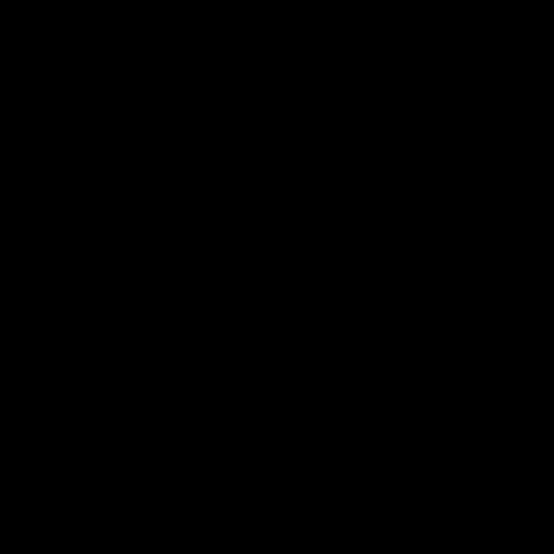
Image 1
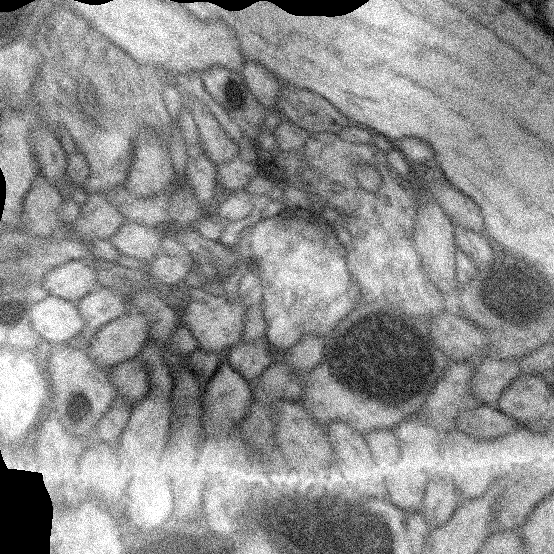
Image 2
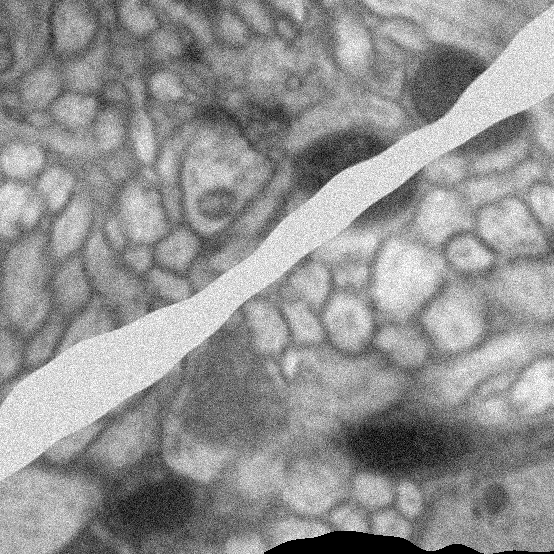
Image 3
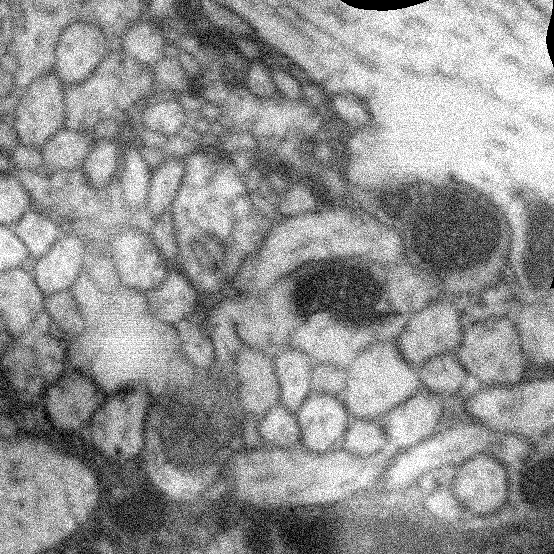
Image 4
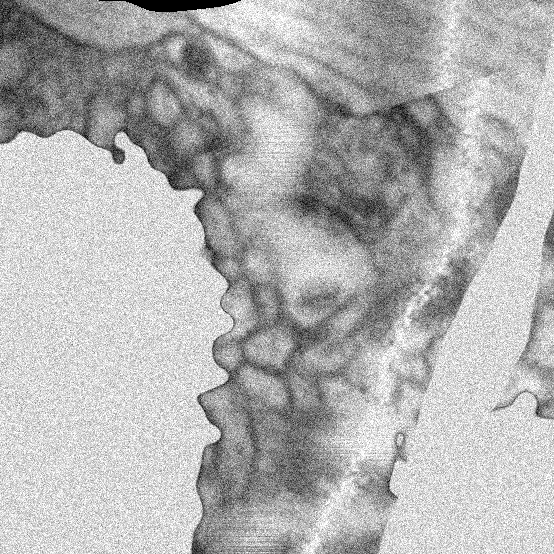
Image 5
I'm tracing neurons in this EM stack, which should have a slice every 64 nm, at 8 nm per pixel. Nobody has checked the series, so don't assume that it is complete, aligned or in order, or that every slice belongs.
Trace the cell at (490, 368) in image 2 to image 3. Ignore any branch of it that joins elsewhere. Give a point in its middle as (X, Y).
(478, 190)

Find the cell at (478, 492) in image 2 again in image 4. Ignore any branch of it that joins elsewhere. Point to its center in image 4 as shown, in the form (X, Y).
(413, 422)

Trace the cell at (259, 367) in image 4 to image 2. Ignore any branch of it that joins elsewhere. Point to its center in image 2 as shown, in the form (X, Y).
(301, 442)

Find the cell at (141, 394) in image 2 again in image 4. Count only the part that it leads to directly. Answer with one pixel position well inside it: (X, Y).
(61, 307)

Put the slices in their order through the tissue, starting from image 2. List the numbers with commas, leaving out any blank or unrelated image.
2, 5, 3, 4

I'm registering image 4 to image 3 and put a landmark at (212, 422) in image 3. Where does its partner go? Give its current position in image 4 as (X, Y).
(183, 453)

